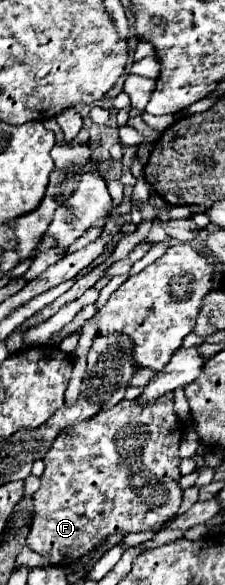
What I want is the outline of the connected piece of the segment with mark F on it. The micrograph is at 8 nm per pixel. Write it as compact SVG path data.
M173 392L169 396L161 396L161 400L157 400L157 404L149 404L149 408L145 408L143 404L135 404L131 400L123 400L113 408L101 410L91 420L85 420L81 424L65 428L65 432L61 432L57 436L53 448L47 452L47 456L43 460L45 462L45 472L41 476L41 488L33 494L33 524L31 524L31 532L27 536L27 546L33 552L49 558L51 564L65 568L65 566L77 564L85 554L95 550L109 534L115 534L115 532L141 532L141 530L155 528L155 526L161 526L163 522L171 520L177 514L179 504L181 504L181 496L183 496L183 492L179 488L179 478L181 478L181 470L179 470L179 464L181 464L179 440L181 440L181 432L183 432L181 422L179 422L179 418L175 414L175 408L173 408Z

